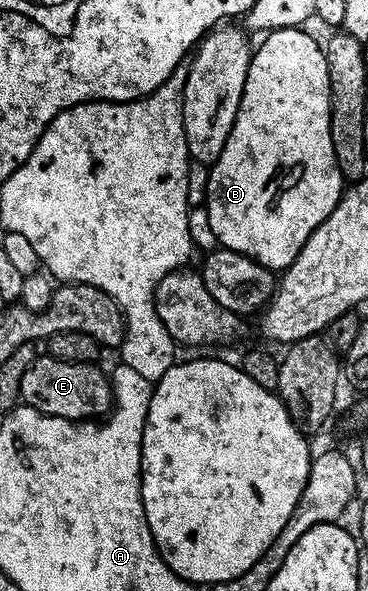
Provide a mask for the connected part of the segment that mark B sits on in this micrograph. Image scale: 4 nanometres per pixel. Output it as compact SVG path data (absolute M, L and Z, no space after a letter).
M288 26L282 30L270 30L264 35L265 38L261 43L256 43L255 49L252 51L249 59L249 67L247 68L247 80L243 84L243 96L239 100L239 112L235 116L235 124L231 128L231 136L227 136L227 144L223 144L223 152L219 152L219 156L208 167L207 173L209 179L207 180L207 188L205 189L205 211L207 212L207 220L211 220L211 232L215 232L218 243L224 249L234 250L240 254L246 254L248 258L253 258L261 266L266 266L268 270L274 272L283 272L295 260L295 256L299 256L299 252L303 248L303 244L307 244L307 236L311 236L311 232L315 232L315 228L319 224L323 224L323 220L327 220L327 216L331 216L331 212L337 207L337 201L341 198L343 193L343 179L340 170L337 167L335 160L335 148L331 144L331 116L329 115L329 77L327 76L327 60L325 59L325 51L320 41L316 42L311 35L308 34L308 29L298 28L295 26Z

